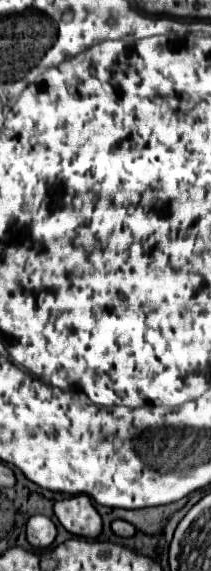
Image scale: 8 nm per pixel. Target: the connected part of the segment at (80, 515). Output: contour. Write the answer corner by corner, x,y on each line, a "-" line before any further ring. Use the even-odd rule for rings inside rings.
73,496
55,504
55,516
75,536
97,538
103,532
103,520
87,496

